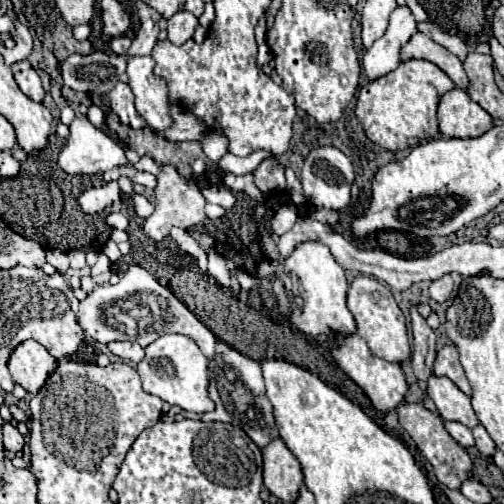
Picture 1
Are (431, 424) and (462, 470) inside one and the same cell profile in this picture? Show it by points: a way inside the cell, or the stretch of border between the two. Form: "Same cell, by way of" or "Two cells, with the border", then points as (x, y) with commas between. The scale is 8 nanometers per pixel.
Same cell, by way of (451, 446)

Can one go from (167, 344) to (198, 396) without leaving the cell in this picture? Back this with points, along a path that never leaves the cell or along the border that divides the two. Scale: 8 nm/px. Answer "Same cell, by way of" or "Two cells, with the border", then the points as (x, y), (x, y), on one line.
Same cell, by way of (183, 373)

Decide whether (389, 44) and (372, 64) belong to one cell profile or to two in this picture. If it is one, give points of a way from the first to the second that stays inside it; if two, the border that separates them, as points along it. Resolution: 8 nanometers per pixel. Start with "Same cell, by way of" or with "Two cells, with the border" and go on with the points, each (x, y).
Same cell, by way of (386, 57)

